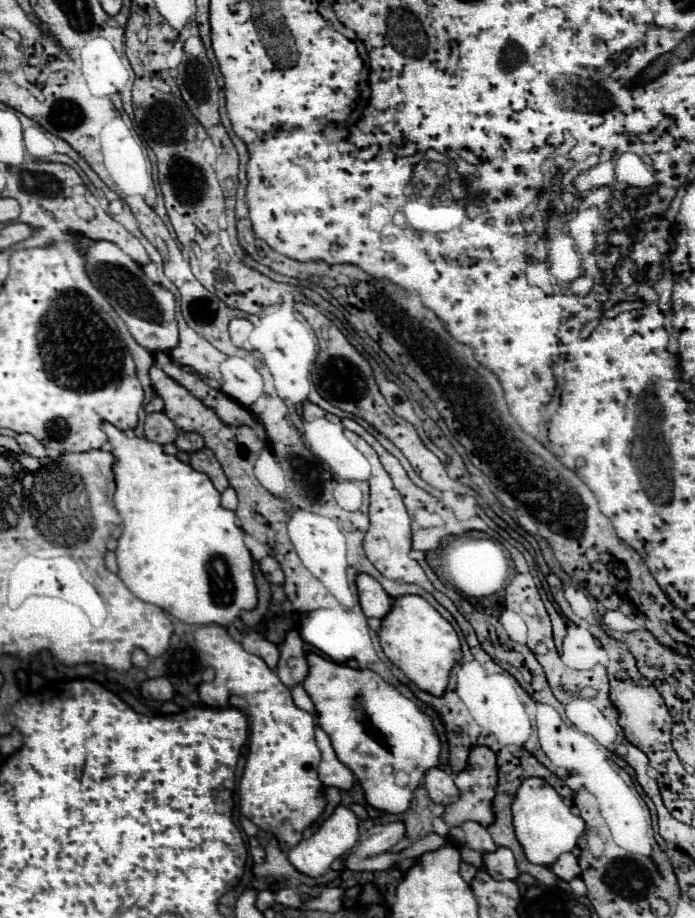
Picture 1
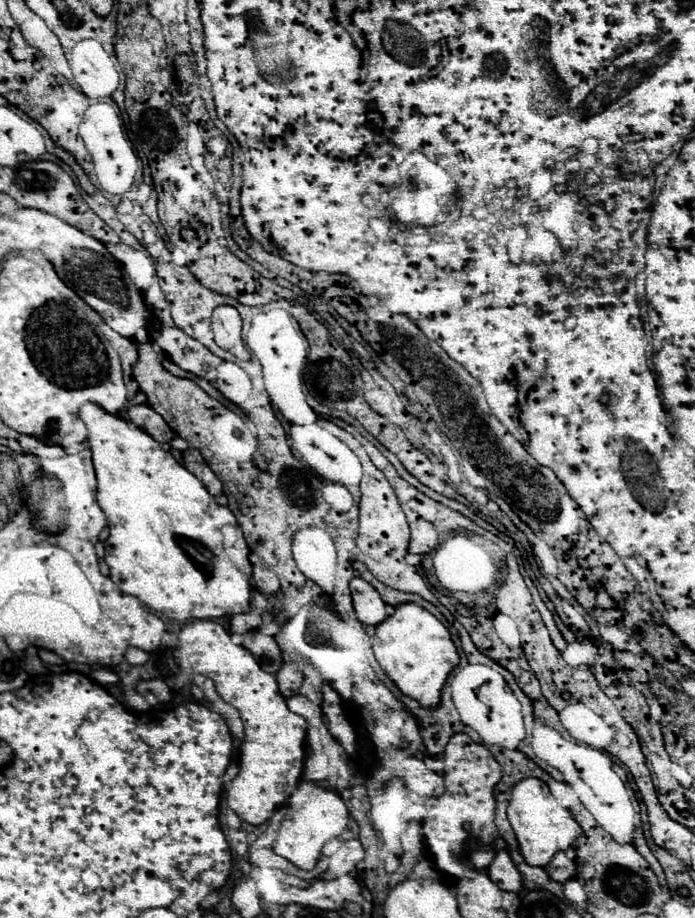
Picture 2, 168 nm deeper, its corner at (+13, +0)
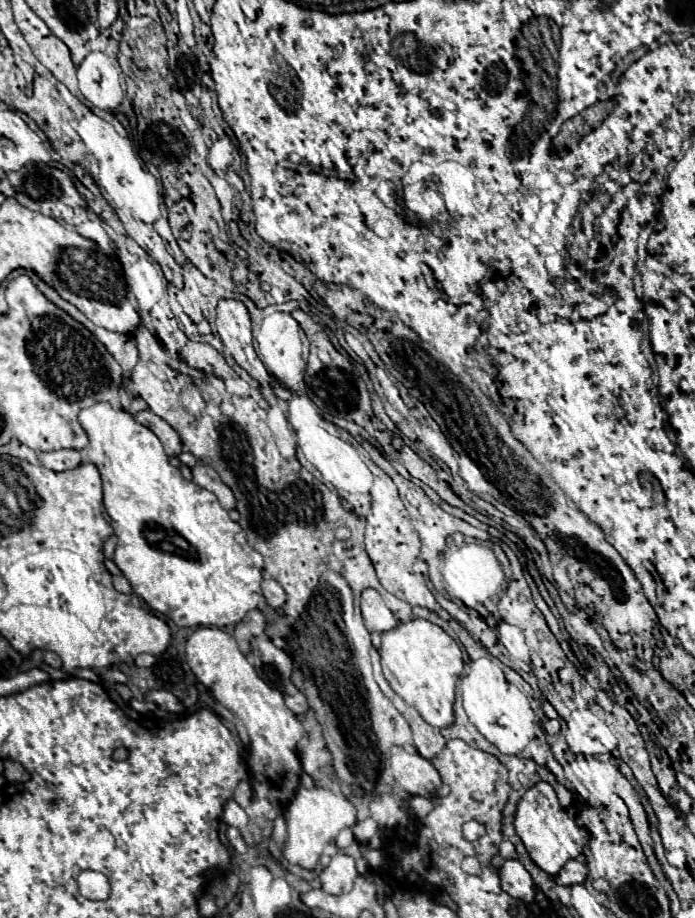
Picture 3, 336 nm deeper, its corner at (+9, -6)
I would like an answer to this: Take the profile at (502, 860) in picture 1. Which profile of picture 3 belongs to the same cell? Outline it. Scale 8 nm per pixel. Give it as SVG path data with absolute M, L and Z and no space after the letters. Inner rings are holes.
M515 858L505 860L505 864L499 870L499 878L501 878L501 888L509 896L523 900L523 902L531 902L535 898L533 880L519 860L515 860Z

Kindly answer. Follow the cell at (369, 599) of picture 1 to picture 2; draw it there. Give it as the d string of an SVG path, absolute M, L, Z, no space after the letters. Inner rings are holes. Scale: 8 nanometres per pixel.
M355 576L355 578L351 578L349 588L351 588L353 608L355 608L355 614L357 614L359 622L375 626L387 616L385 602L381 600L379 592L369 582Z

